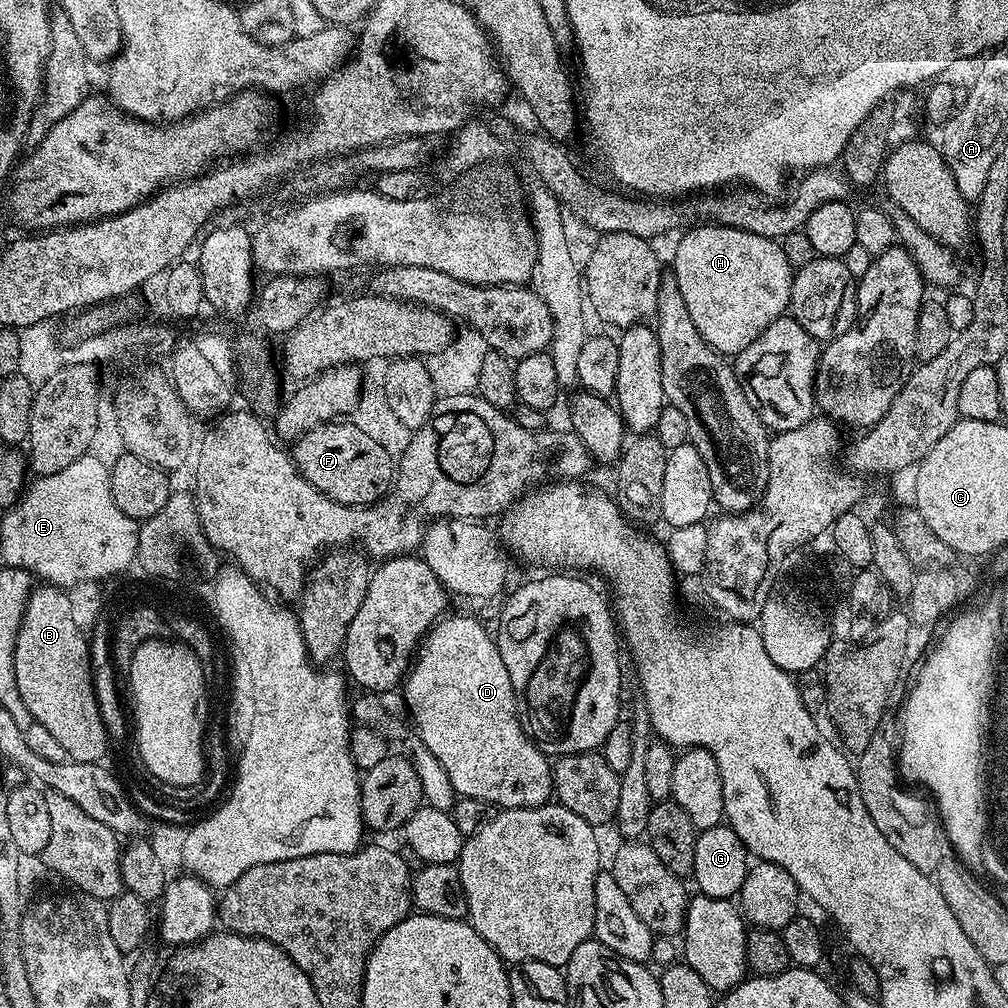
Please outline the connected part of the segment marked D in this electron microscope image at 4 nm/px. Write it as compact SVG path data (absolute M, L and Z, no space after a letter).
M445 615L420 641L403 681L404 700L412 711L417 734L445 767L457 797L473 796L495 804L497 809L537 808L553 799L552 764L549 757L524 732L516 711L516 695L510 673L496 645L495 635L472 616Z

